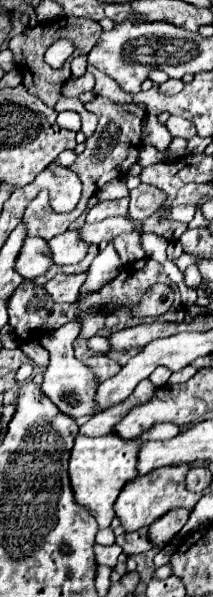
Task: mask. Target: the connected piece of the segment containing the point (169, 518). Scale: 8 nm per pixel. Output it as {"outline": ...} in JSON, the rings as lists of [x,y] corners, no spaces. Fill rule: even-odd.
{"outline":[[[174,508],[168,514],[164,514],[160,520],[156,520],[154,524],[150,524],[150,540],[154,544],[154,548],[162,548],[170,538],[174,538],[182,526],[188,522],[190,510],[186,508]]]}

